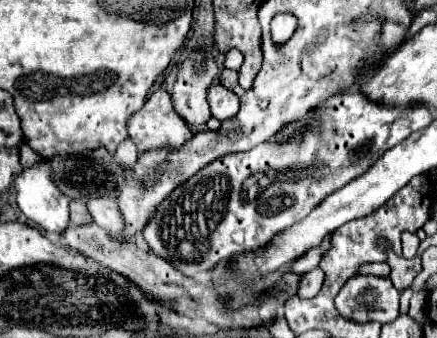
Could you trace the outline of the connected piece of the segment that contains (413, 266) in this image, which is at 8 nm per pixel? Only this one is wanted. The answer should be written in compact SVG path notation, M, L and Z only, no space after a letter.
M393 252L389 254L389 266L391 266L391 280L393 280L393 286L403 292L405 288L411 288L415 276L421 272L421 256L415 256L411 260L407 258L401 258L401 256L395 256Z

